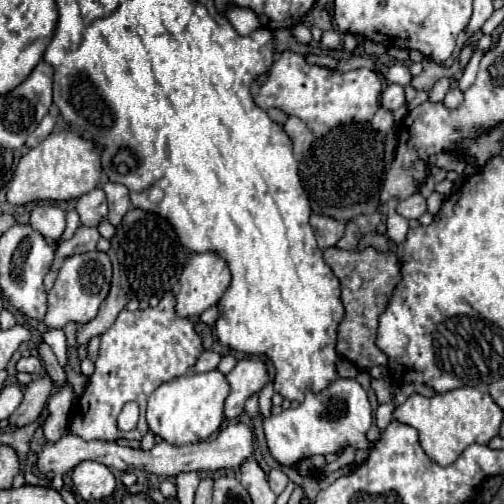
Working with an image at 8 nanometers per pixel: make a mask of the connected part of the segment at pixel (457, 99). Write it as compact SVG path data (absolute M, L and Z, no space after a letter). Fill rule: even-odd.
M455 86L455 88L451 88L449 92L447 92L447 96L445 96L445 106L447 108L457 108L461 102L463 102L463 92Z

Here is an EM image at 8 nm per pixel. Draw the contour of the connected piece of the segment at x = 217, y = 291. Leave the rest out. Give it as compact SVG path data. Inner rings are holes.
M217 252L195 254L181 274L181 290L177 292L177 314L183 318L199 316L217 304L227 286L231 272Z

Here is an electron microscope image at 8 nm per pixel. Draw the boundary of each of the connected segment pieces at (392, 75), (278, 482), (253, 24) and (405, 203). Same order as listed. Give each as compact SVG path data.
M397 62L397 64L393 64L391 68L389 68L389 72L387 72L387 80L389 82L395 82L395 84L401 84L401 86L407 86L407 82L411 82L411 72L409 72L409 66L407 64L401 64L401 62Z
M271 470L267 478L269 478L271 490L273 490L277 496L285 490L285 486L287 486L287 482L289 482L289 478L287 478L287 474L285 474L283 470Z
M229 6L227 8L227 20L239 32L241 36L251 34L253 30L259 28L259 20L251 8L241 8L241 6Z
M413 194L413 196L409 196L397 204L397 212L405 218L419 218L421 214L427 212L425 198L421 194Z

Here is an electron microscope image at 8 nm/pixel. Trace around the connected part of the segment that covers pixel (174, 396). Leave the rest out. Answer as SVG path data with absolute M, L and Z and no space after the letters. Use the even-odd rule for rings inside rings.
M187 372L159 386L147 404L149 428L169 444L193 444L211 438L223 422L223 402L229 394L229 382L223 372Z

